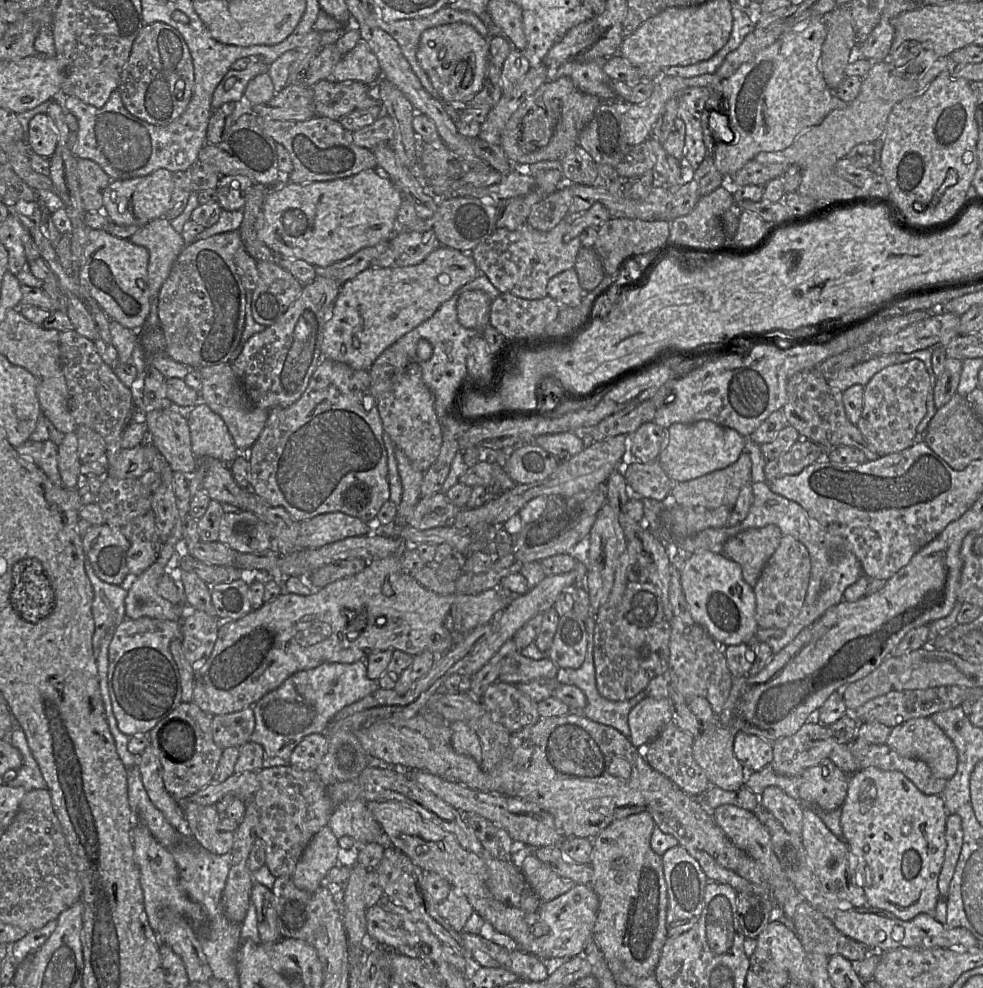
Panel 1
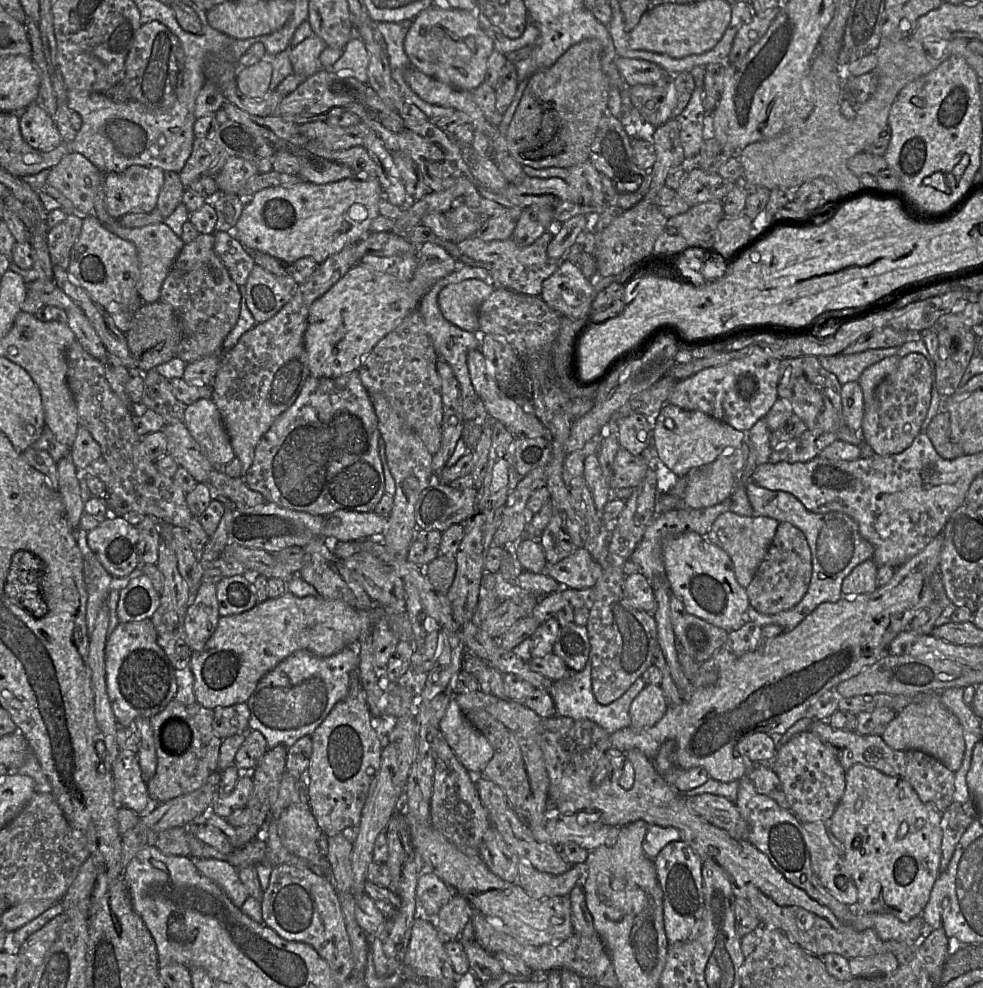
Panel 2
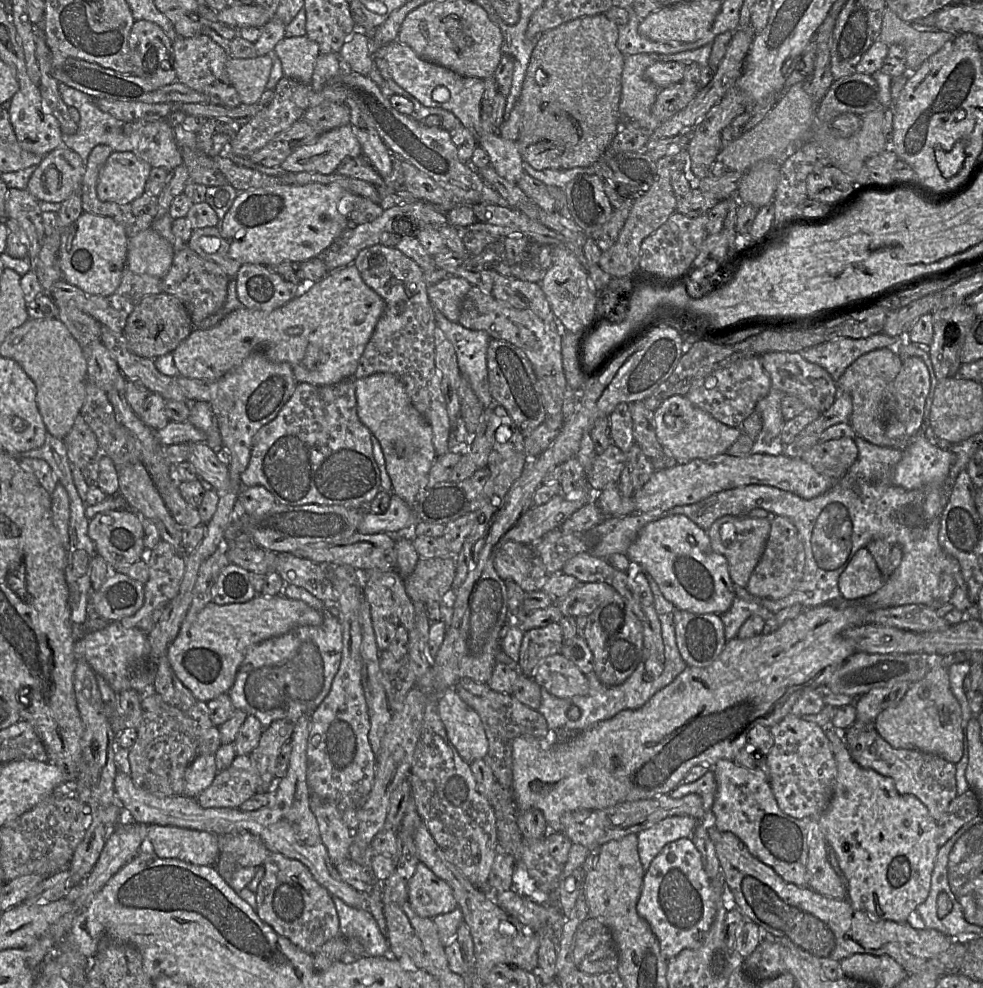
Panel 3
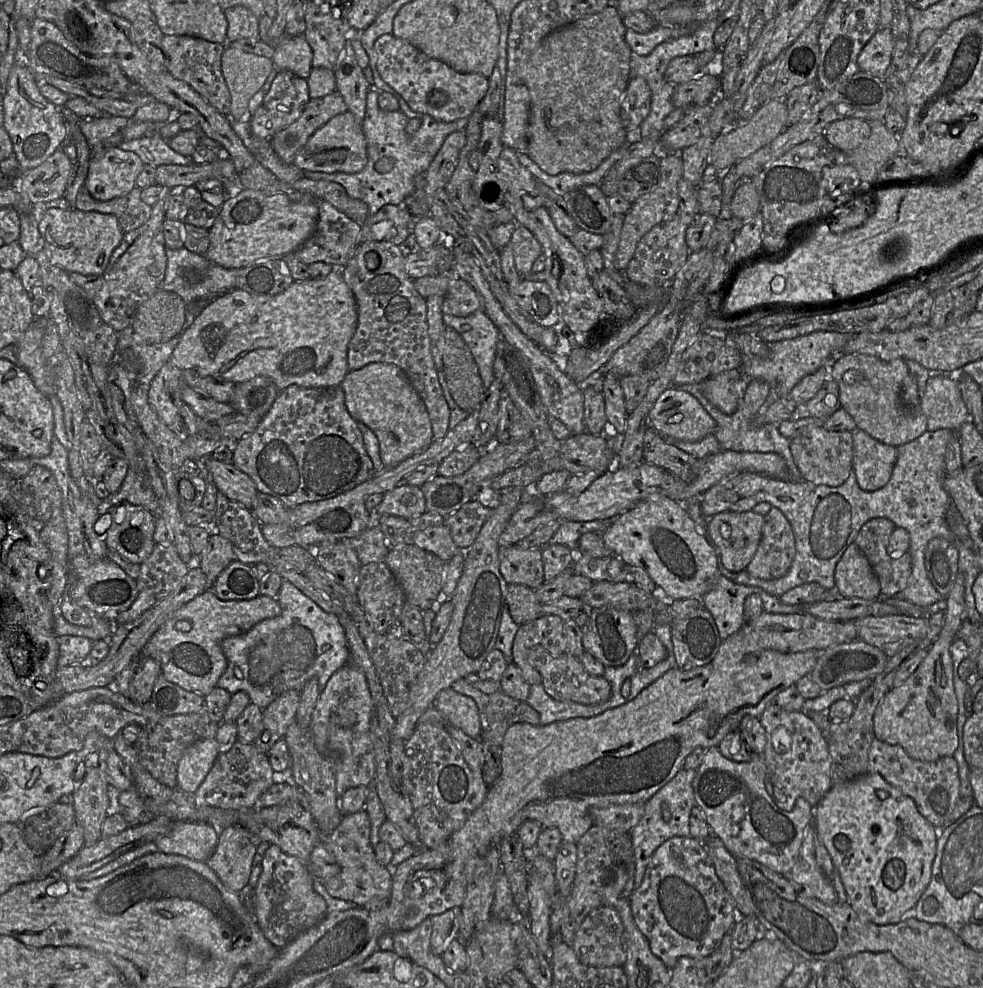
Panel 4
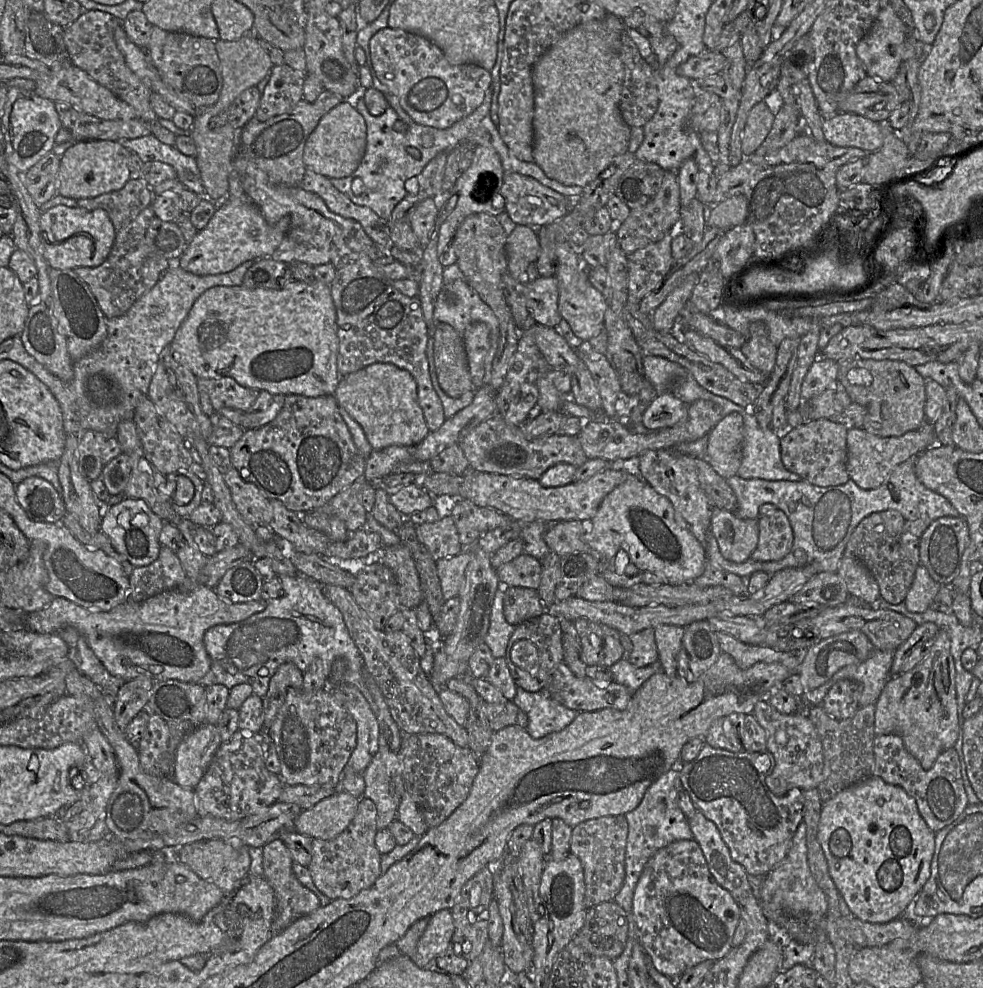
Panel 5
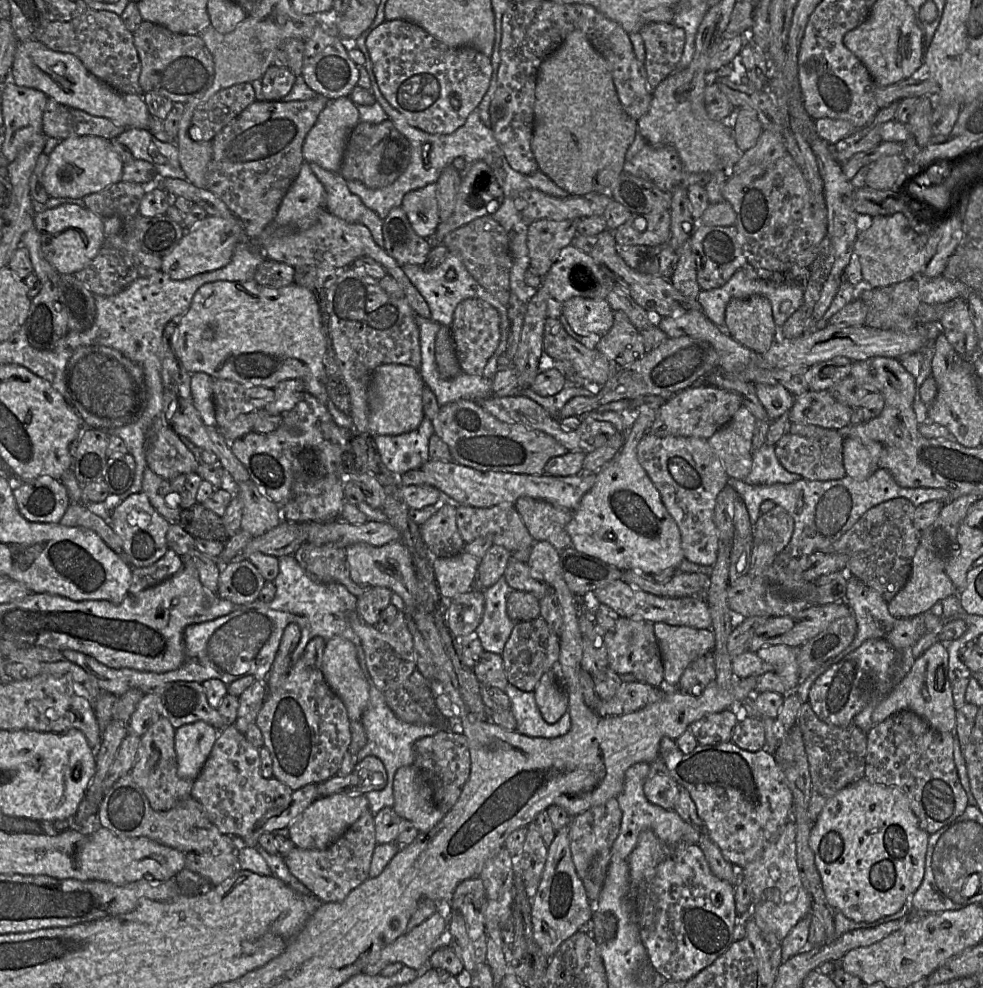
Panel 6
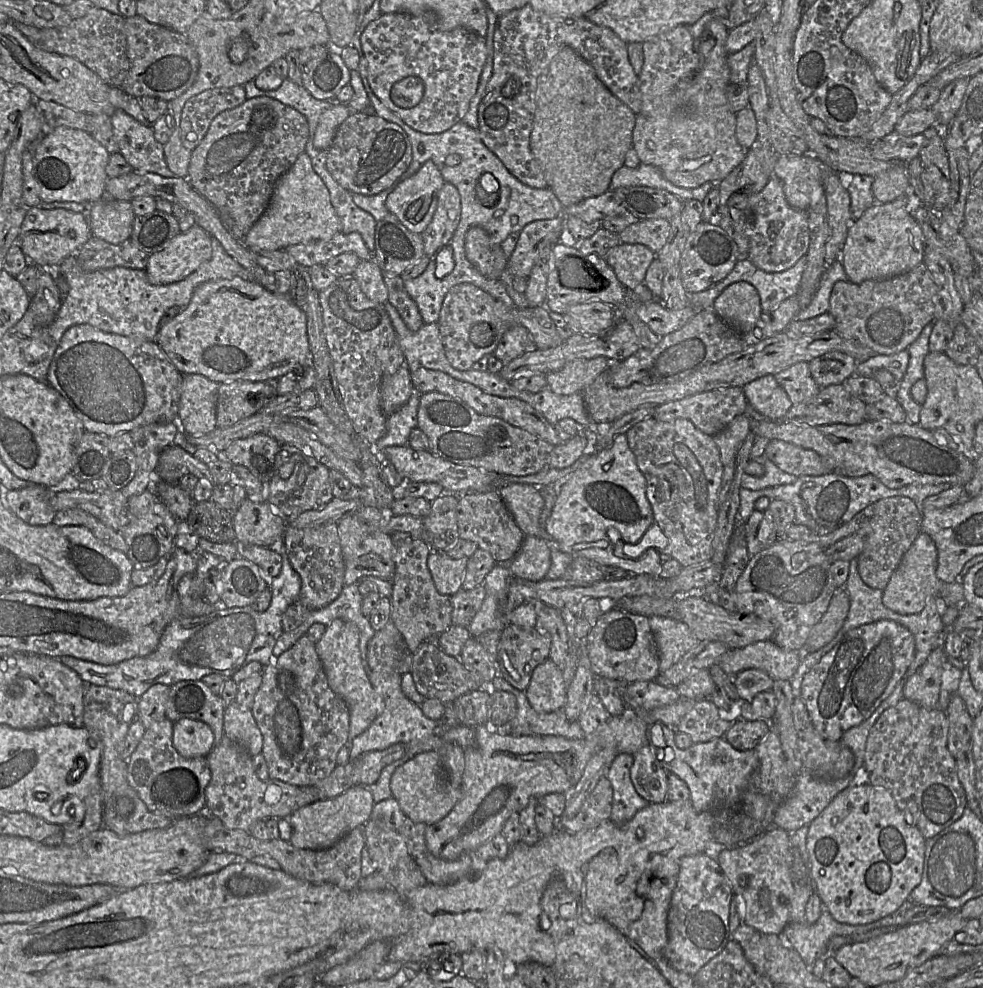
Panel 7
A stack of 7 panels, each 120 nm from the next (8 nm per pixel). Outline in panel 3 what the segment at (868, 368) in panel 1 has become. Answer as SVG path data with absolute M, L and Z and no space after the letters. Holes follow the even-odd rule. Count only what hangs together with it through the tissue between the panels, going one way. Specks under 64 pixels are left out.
M878 333L860 339L834 339L803 349L799 353L808 362L825 369L836 382L860 356L881 348L894 350L900 344L900 337Z

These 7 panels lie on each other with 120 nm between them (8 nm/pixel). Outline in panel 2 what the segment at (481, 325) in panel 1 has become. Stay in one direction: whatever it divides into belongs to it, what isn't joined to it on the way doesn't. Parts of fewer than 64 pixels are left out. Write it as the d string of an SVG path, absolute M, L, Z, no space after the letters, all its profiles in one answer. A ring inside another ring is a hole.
M479 279L448 284L438 294L438 305L444 318L453 325L484 334L479 331L479 308L494 289L493 285Z

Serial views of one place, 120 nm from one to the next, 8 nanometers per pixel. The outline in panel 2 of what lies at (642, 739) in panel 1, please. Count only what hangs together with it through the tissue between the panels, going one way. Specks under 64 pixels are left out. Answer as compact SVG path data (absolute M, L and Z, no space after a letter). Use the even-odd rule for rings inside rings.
M646 685L630 705L630 726L635 729L653 726L664 716L667 706L660 685Z

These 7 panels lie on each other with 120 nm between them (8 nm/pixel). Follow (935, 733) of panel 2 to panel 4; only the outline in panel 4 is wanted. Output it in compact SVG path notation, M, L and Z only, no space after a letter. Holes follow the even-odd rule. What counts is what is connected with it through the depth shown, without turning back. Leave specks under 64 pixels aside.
M957 573L948 596L944 625L928 655L916 671L899 687L884 695L873 716L874 737L901 746L908 756L920 761L935 761L953 756L958 747L958 702L953 681L953 660L950 646L966 619L964 575Z

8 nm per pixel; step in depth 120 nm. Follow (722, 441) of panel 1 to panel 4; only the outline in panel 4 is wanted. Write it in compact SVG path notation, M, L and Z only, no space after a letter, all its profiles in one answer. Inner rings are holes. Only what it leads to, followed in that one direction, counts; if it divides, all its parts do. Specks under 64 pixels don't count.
M669 387L648 414L649 424L661 436L696 442L715 429L714 419L690 393Z

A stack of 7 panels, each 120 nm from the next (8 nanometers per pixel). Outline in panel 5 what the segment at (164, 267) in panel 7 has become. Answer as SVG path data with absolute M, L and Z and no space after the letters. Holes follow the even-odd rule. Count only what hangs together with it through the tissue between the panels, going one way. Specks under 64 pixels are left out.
M229 200L224 205L215 201L217 210L207 226L198 231L179 257L179 265L196 275L221 274L234 270L248 260L271 258L290 227L289 217L269 224L254 203Z

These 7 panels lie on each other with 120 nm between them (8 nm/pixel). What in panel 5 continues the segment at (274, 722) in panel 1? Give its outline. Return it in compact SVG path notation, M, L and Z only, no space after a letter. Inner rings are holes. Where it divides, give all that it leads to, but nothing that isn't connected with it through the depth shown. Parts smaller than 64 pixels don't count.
M301 574L277 576L283 589L281 597L267 600L263 611L243 621L215 625L205 632L203 641L211 665L198 683L204 687L223 684L228 689L248 683L254 694L264 698L270 679L281 664L292 662L305 672L314 659L320 658L323 661L323 673L328 678L332 662L341 657L348 666L344 683L357 687L377 716L379 709L365 685L362 655L348 632L341 612L323 594L322 584Z

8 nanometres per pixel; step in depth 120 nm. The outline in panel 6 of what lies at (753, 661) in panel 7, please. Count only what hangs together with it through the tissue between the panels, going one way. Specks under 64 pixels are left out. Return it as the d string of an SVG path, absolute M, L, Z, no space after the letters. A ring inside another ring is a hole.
M786 645L766 646L755 653L766 663L773 666L773 672L780 677L789 690L799 685L799 669L795 649Z

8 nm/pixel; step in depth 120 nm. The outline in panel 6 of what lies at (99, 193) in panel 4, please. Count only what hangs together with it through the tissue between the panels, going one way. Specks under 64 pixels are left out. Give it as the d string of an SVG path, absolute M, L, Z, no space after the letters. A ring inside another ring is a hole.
M80 136L61 140L48 155L43 185L53 198L84 198L122 181L124 163L111 142L98 136Z

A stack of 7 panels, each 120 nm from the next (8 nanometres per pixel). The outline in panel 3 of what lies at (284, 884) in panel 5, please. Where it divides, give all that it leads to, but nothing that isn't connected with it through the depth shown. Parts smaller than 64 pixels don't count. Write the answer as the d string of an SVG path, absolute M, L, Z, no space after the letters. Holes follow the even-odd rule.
M270 852L262 866L265 874L255 892L255 911L263 922L311 955L316 954L327 941L341 935L332 895L314 879L304 864L280 853Z

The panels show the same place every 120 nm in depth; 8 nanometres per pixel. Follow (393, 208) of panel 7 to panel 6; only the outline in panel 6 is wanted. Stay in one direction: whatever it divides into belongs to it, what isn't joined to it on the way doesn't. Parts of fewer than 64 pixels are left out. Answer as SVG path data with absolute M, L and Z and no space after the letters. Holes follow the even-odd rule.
M430 183L406 193L401 202L414 231L430 241L440 222L436 190L436 183Z

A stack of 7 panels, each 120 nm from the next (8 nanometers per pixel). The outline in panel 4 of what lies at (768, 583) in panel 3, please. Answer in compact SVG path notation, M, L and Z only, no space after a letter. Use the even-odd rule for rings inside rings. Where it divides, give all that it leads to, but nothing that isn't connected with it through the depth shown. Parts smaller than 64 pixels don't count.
M772 507L764 516L762 537L746 570L751 576L763 580L778 579L788 572L794 556L792 527L783 513Z

